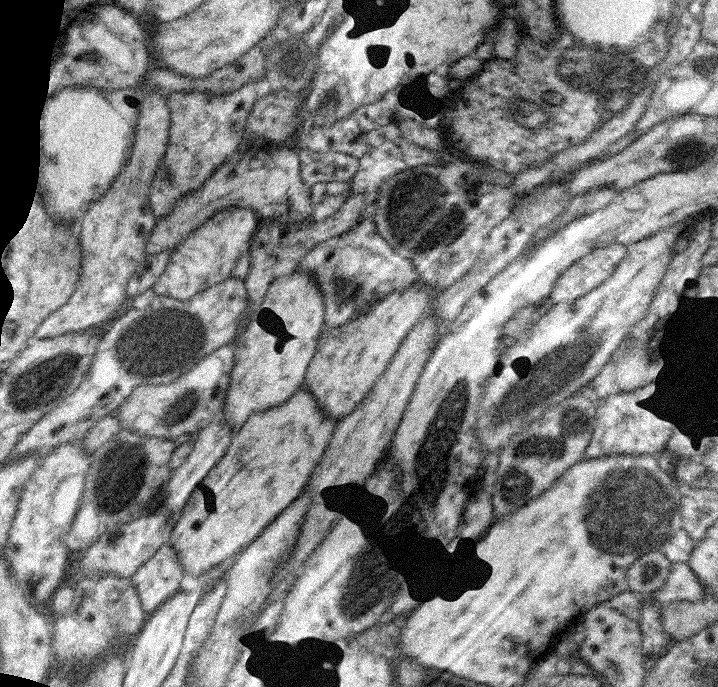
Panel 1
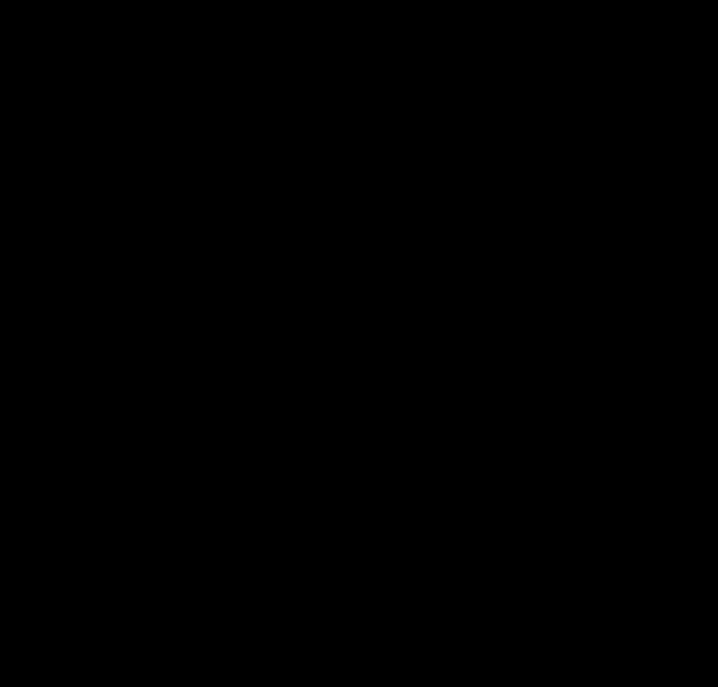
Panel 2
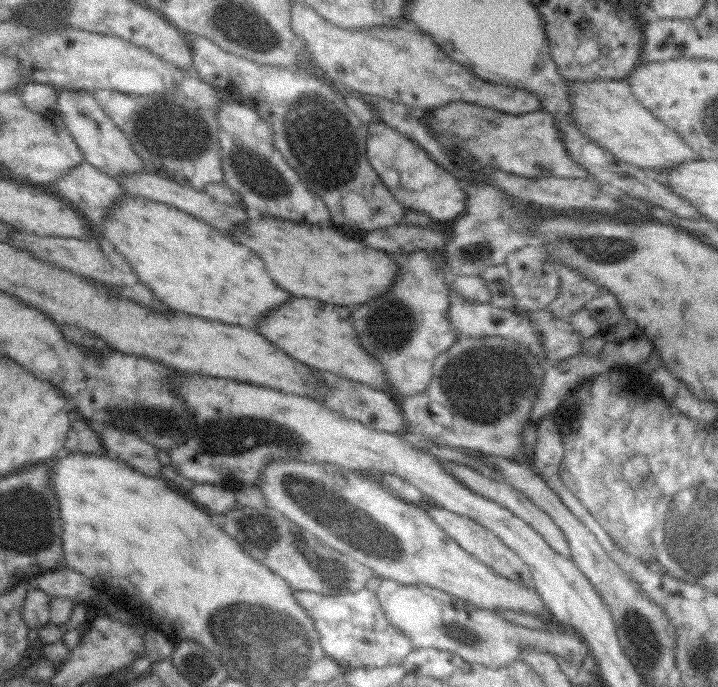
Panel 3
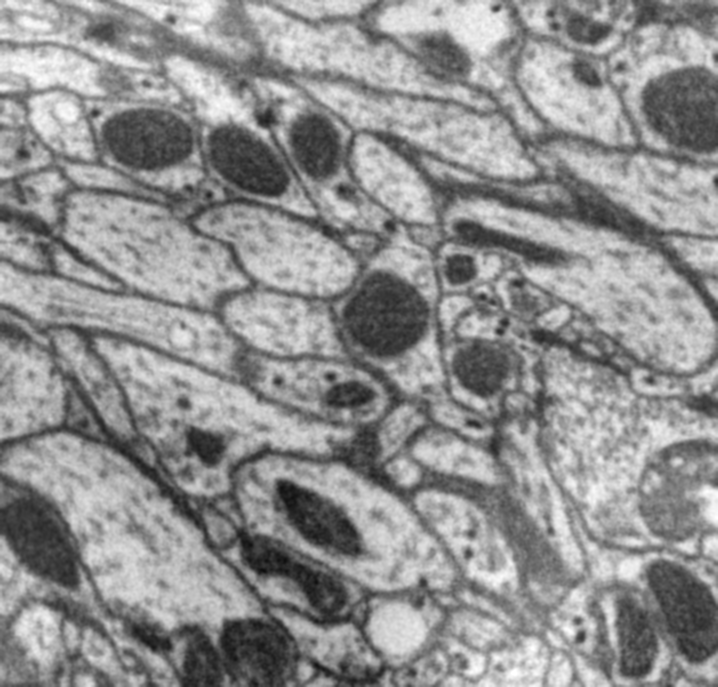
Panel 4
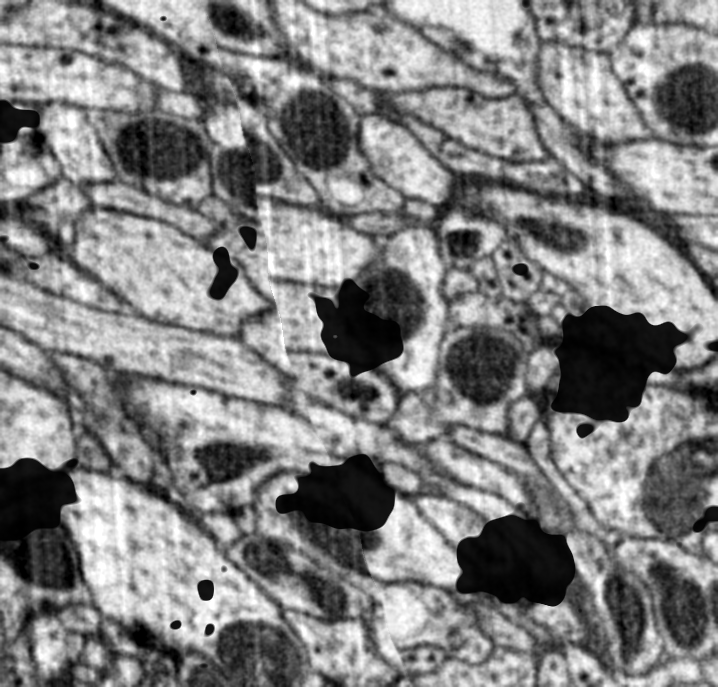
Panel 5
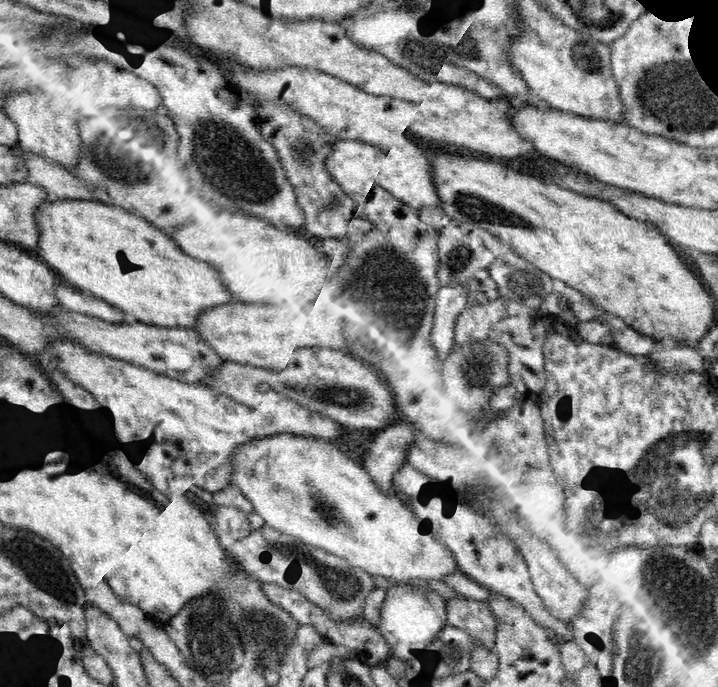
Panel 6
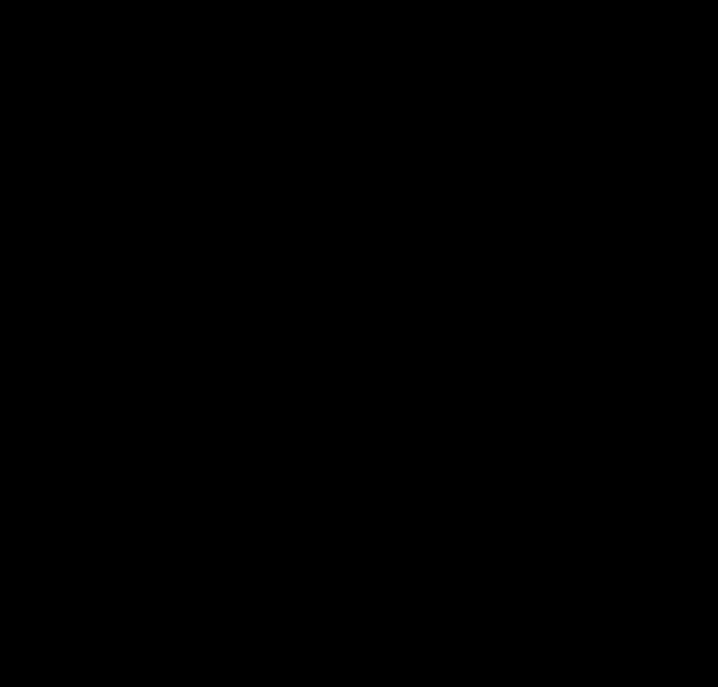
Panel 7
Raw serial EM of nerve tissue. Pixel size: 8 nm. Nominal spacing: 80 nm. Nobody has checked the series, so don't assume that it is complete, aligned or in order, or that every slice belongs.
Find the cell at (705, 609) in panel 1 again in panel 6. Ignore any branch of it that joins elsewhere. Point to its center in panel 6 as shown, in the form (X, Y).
(162, 685)

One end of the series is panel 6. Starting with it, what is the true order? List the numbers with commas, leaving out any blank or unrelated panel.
6, 4, 5, 3, 1

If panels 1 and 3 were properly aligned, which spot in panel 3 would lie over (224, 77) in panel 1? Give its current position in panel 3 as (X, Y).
(597, 151)

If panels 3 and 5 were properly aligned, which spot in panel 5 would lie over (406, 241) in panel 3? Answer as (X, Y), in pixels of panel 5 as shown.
(405, 223)

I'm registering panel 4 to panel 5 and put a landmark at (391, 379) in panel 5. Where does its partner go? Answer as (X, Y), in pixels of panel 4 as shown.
(396, 379)

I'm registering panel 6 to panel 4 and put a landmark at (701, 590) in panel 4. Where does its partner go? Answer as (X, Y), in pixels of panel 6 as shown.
(700, 582)

